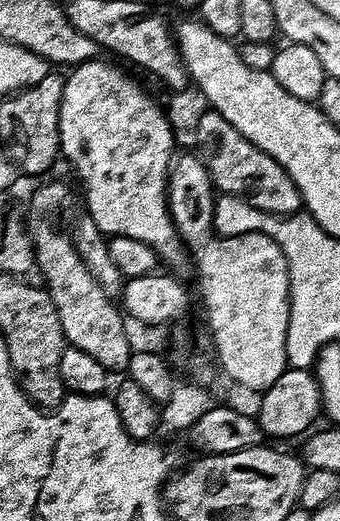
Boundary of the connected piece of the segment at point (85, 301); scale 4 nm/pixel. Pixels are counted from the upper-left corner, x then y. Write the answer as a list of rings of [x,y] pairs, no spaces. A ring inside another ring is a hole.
[[[59,180],[43,184],[31,196],[31,205],[26,205],[25,219],[27,232],[31,235],[31,245],[35,248],[35,263],[38,275],[43,275],[42,283],[50,294],[57,318],[61,322],[63,339],[77,350],[85,350],[92,358],[97,358],[108,373],[122,373],[126,369],[133,351],[127,328],[123,325],[125,316],[116,301],[101,290],[101,286],[89,274],[85,262],[77,254],[70,235],[59,229],[59,215],[71,196],[71,188]],[[116,308],[116,309],[115,309]]]

